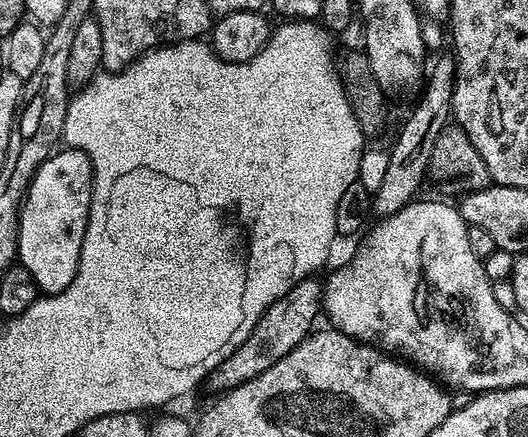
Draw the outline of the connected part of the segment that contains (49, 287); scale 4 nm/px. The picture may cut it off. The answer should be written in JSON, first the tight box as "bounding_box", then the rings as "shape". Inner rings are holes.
{"bounding_box":[16,147,92,296],"shape":[[[65,147],[38,168],[20,207],[16,254],[41,293],[57,296],[78,274],[82,238],[92,209],[92,163],[82,150]]]}

